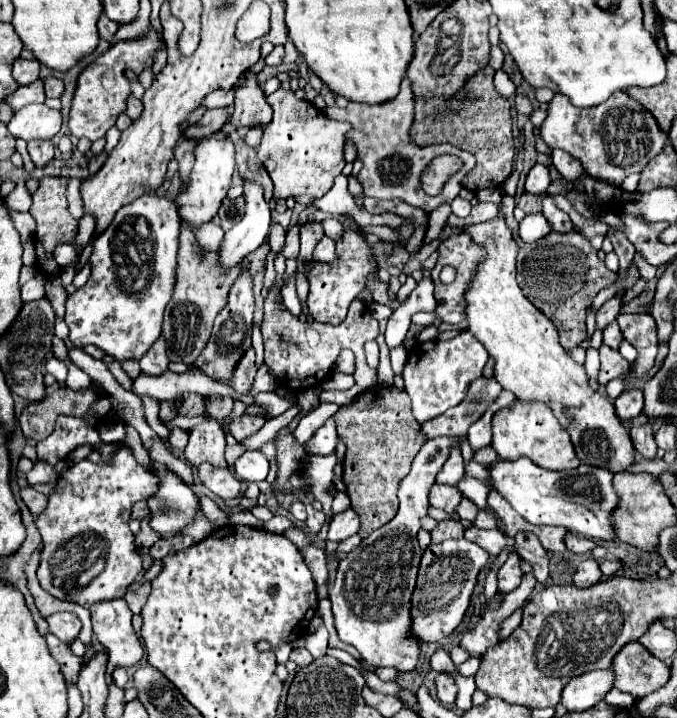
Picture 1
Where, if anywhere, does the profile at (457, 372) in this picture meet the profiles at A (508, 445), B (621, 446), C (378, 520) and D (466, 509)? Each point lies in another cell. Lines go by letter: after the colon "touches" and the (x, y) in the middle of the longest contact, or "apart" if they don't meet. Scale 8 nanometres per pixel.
A: apart
B: touches (480, 342)
C: touches (410, 406)
D: apart

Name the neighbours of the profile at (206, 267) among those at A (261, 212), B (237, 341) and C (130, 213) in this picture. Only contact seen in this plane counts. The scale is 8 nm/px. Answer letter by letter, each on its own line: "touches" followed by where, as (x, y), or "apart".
A: touches (221, 267)
B: touches (216, 316)
C: touches (175, 280)

